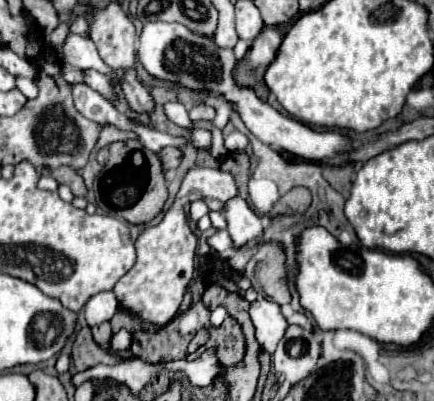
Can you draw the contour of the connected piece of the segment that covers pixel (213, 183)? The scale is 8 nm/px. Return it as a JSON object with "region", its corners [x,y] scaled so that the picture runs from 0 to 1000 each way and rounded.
{"region":[[[442,419],[419,454],[415,479],[419,474],[429,509],[447,499],[470,499],[479,519],[498,529],[516,529],[521,504],[548,484],[535,434],[498,419]]]}

